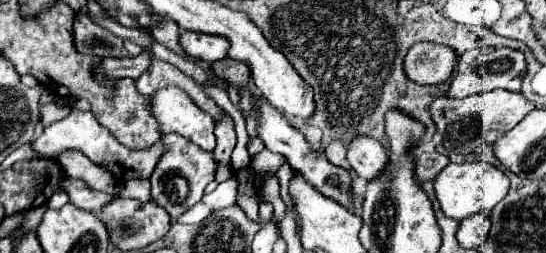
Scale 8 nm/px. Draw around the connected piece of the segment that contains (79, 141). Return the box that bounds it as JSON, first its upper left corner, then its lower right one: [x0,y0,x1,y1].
[31,108,167,182]

